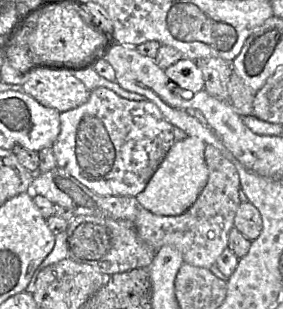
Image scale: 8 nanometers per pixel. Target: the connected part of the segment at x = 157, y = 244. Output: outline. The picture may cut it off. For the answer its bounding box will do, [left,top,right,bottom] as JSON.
[31,144,241,269]

